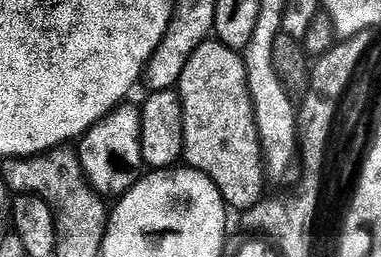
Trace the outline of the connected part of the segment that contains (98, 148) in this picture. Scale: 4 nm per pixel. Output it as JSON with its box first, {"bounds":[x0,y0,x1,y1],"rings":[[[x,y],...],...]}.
{"bounds":[77,104,146,197],"rings":[[[137,104],[119,105],[85,133],[77,147],[91,186],[105,197],[119,197],[132,188],[146,168],[143,149],[143,112]]]}

